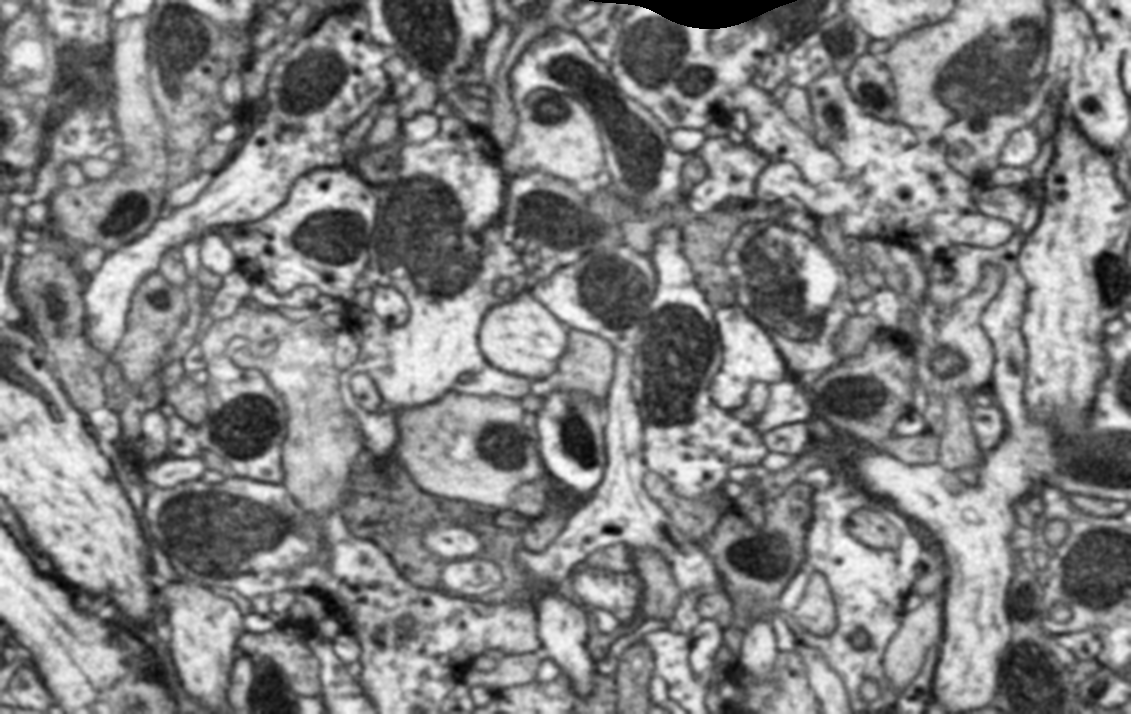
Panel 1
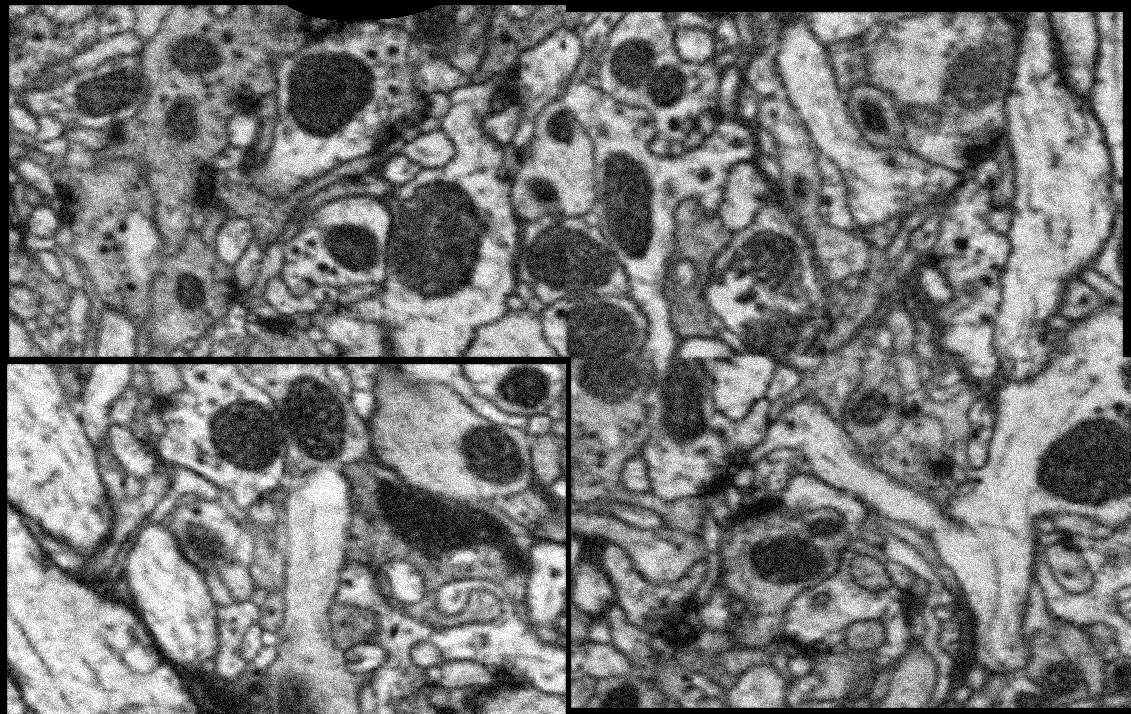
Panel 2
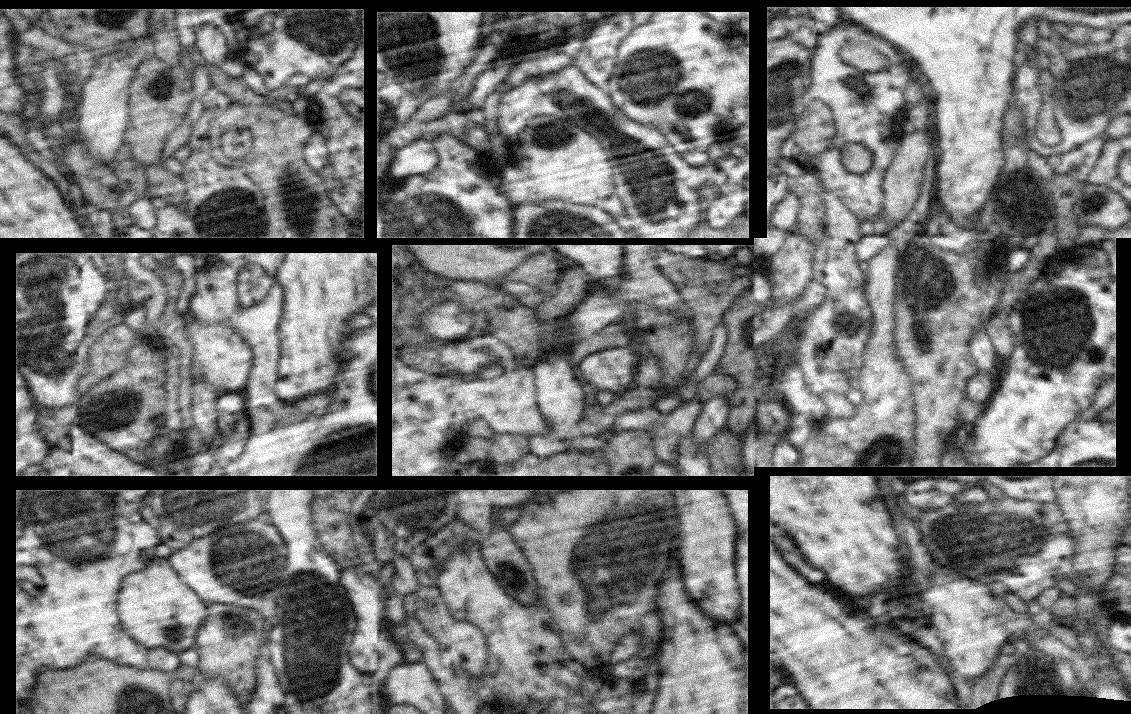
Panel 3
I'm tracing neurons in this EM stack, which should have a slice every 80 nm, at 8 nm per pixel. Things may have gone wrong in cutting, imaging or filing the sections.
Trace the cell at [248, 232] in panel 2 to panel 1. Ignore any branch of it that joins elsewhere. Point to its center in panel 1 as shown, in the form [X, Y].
[216, 254]

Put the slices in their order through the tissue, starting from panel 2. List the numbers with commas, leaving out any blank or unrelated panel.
2, 3, 1

